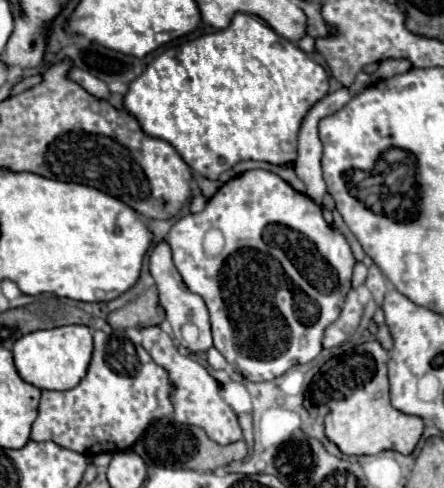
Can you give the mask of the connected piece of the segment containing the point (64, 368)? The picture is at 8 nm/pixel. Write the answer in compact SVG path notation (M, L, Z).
M60 326L22 336L12 346L12 354L16 372L24 382L40 390L70 390L86 376L92 348L92 332L88 326Z

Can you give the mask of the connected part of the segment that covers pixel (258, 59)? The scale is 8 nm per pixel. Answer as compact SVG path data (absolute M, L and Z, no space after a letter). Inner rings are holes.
M236 14L232 24L224 30L212 32L212 34L204 34L196 40L184 42L182 48L168 48L166 52L162 52L160 56L154 58L154 62L136 78L132 80L128 92L124 94L124 108L140 122L144 134L152 136L152 138L160 138L170 142L176 152L182 156L182 160L198 174L202 174L204 178L210 180L218 180L218 176L226 170L230 170L232 166L236 166L238 162L244 160L262 160L262 162L272 162L272 164L290 164L296 158L296 138L298 138L298 130L302 124L302 118L306 116L306 112L328 94L328 74L326 70L316 64L306 52L302 52L296 44L292 44L286 38L280 38L268 24L264 24L262 20L250 16L250 14Z

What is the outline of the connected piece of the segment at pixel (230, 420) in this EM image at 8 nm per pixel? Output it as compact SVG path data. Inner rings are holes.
M150 326L150 328L142 328L142 346L144 350L152 356L152 360L156 364L160 364L166 372L168 378L172 380L172 418L180 424L194 424L204 428L204 432L208 434L208 438L212 438L216 444L226 446L238 440L244 440L238 416L234 414L234 410L230 408L230 404L220 396L220 384L212 378L212 374L198 362L194 362L188 356L182 356L178 352L178 348L174 346L172 338L168 334L164 334L158 326Z

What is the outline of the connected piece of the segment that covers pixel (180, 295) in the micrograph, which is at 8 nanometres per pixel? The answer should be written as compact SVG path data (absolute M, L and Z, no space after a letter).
M160 242L154 246L152 254L150 254L150 274L156 280L156 286L160 290L160 304L166 310L166 318L174 330L174 340L188 348L190 352L208 352L208 348L212 348L212 334L210 334L210 320L208 320L208 308L204 304L204 300L190 292L182 280L182 276L178 274L174 262L172 262L172 254L170 254L170 246L166 242Z

